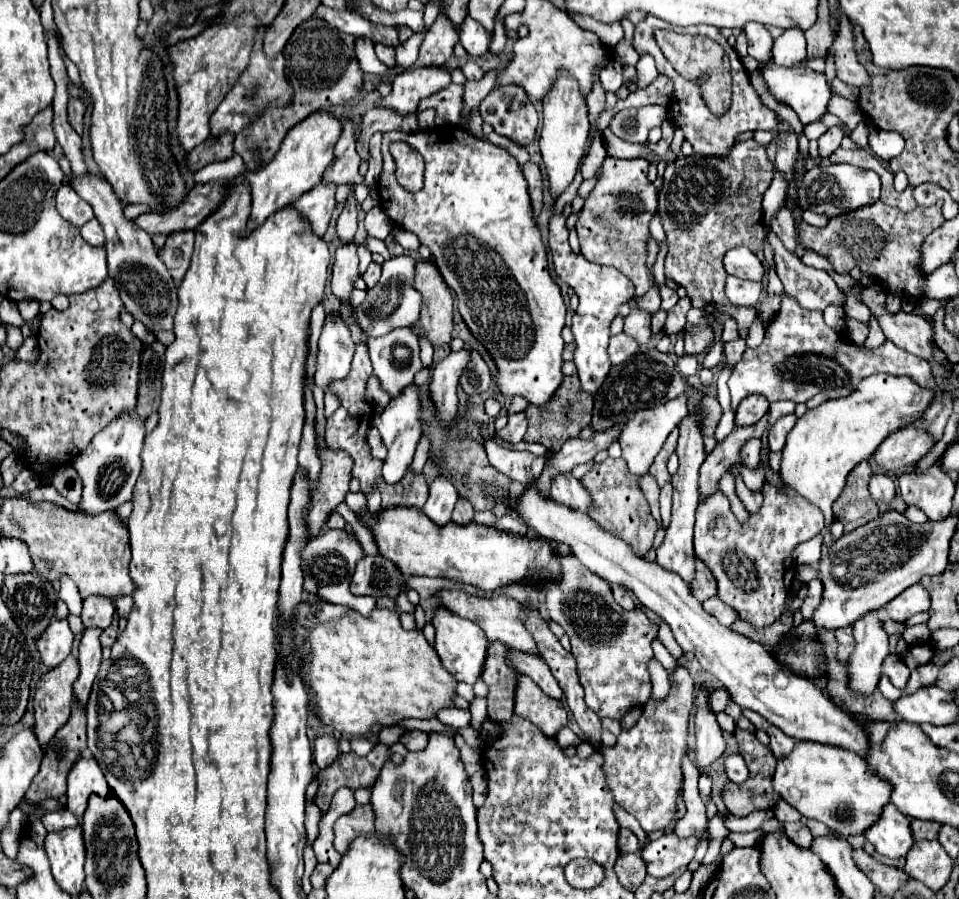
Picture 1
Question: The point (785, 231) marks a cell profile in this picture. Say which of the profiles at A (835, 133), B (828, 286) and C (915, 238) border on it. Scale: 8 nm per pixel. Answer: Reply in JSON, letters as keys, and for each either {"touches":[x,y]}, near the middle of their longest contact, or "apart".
{"A":"apart","B":{"touches":[782,242]},"C":{"touches":[796,234]}}

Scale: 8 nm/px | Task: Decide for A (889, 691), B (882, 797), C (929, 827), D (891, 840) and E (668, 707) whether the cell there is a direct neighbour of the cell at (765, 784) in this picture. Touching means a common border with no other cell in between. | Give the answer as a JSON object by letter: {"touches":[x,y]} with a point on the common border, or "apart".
{"A":"apart","B":{"touches":[772,780]},"C":"apart","D":"apart","E":"apart"}

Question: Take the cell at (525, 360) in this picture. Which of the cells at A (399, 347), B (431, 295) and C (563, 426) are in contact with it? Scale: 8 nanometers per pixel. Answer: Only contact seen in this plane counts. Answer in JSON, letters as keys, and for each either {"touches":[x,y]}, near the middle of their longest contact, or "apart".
{"A":"apart","B":{"touches":[444,281]},"C":{"touches":[543,403]}}

